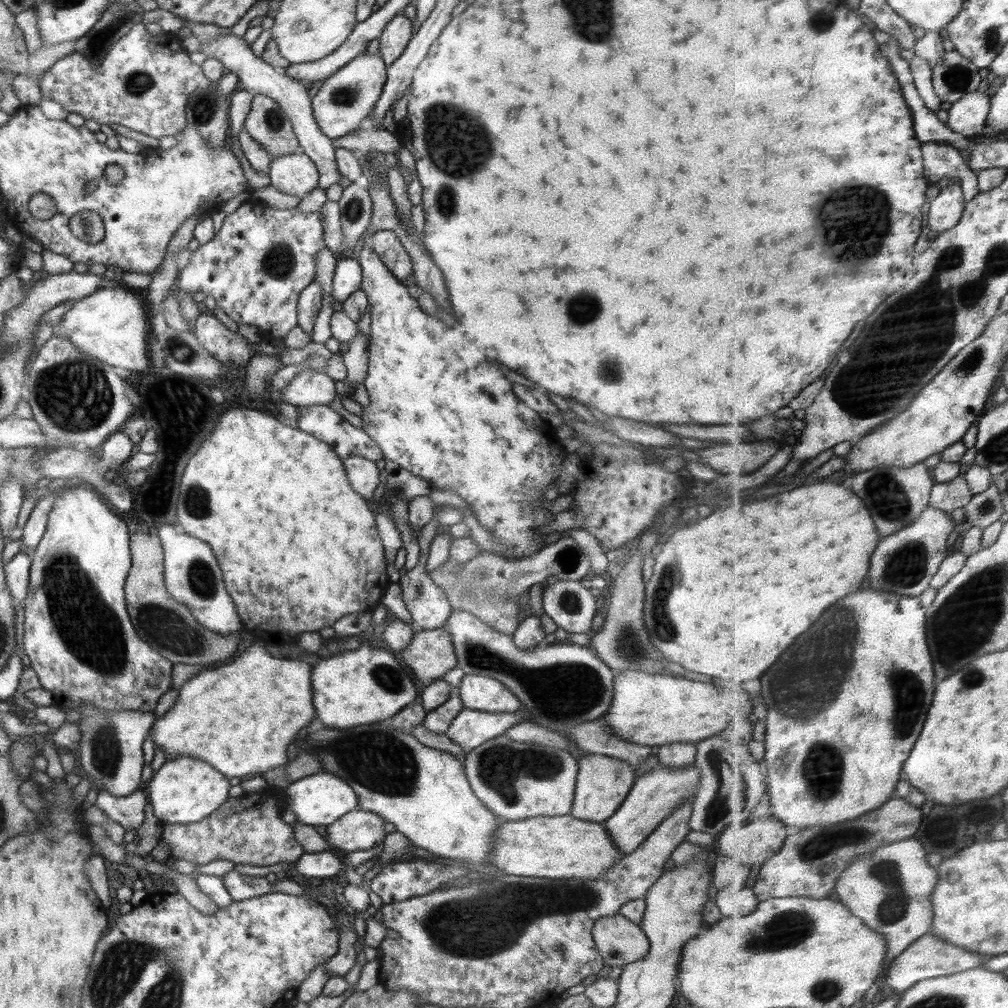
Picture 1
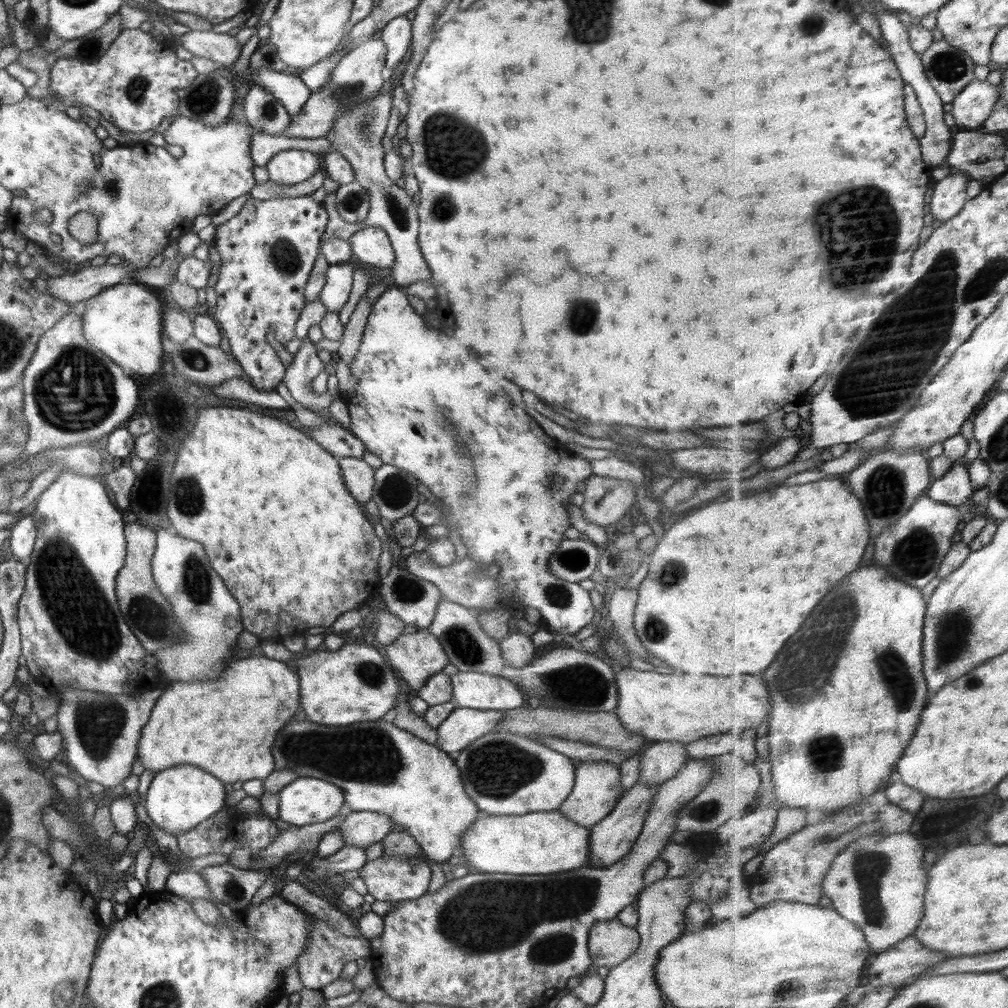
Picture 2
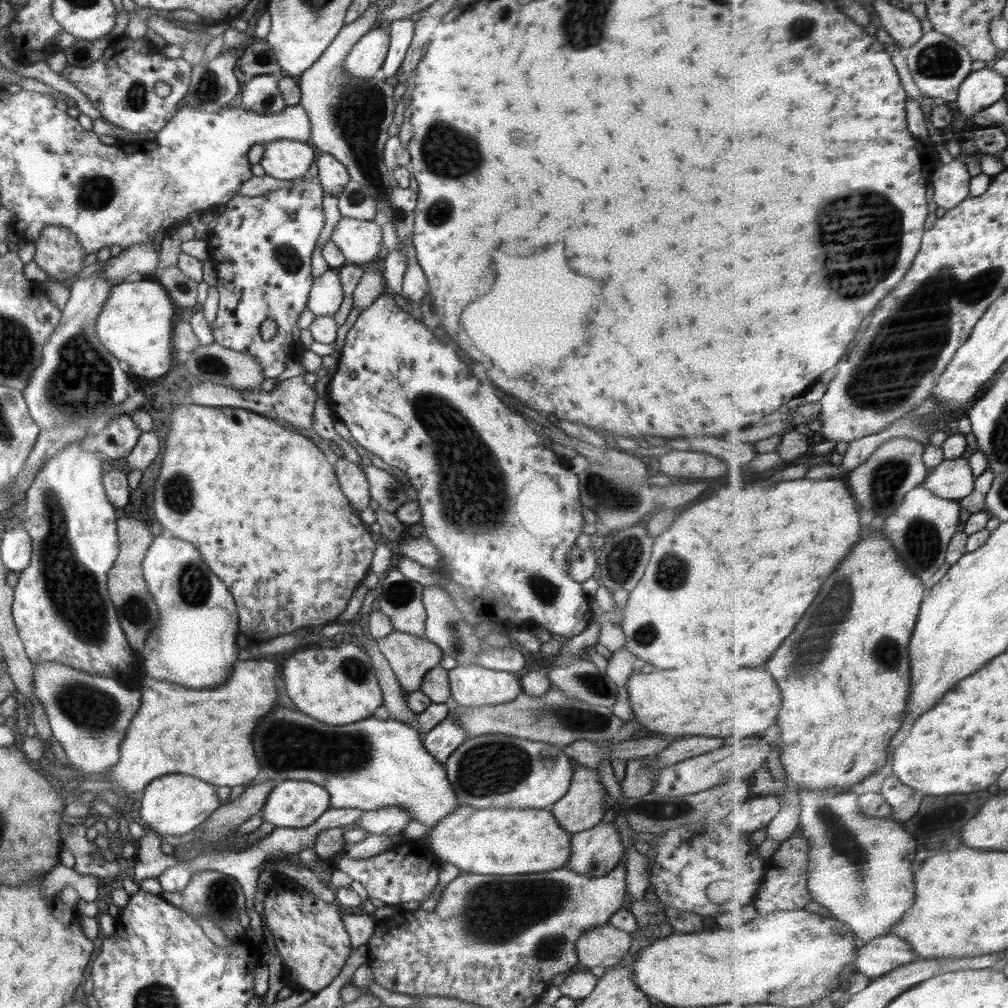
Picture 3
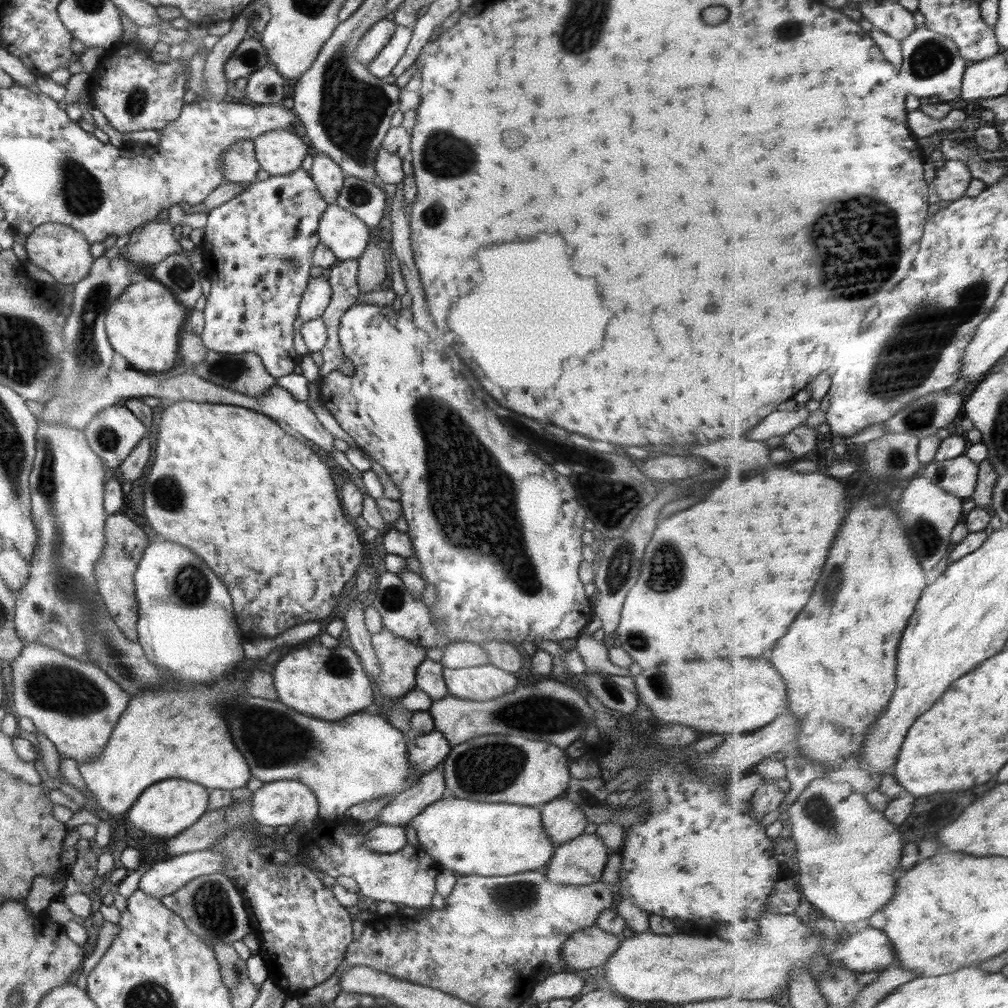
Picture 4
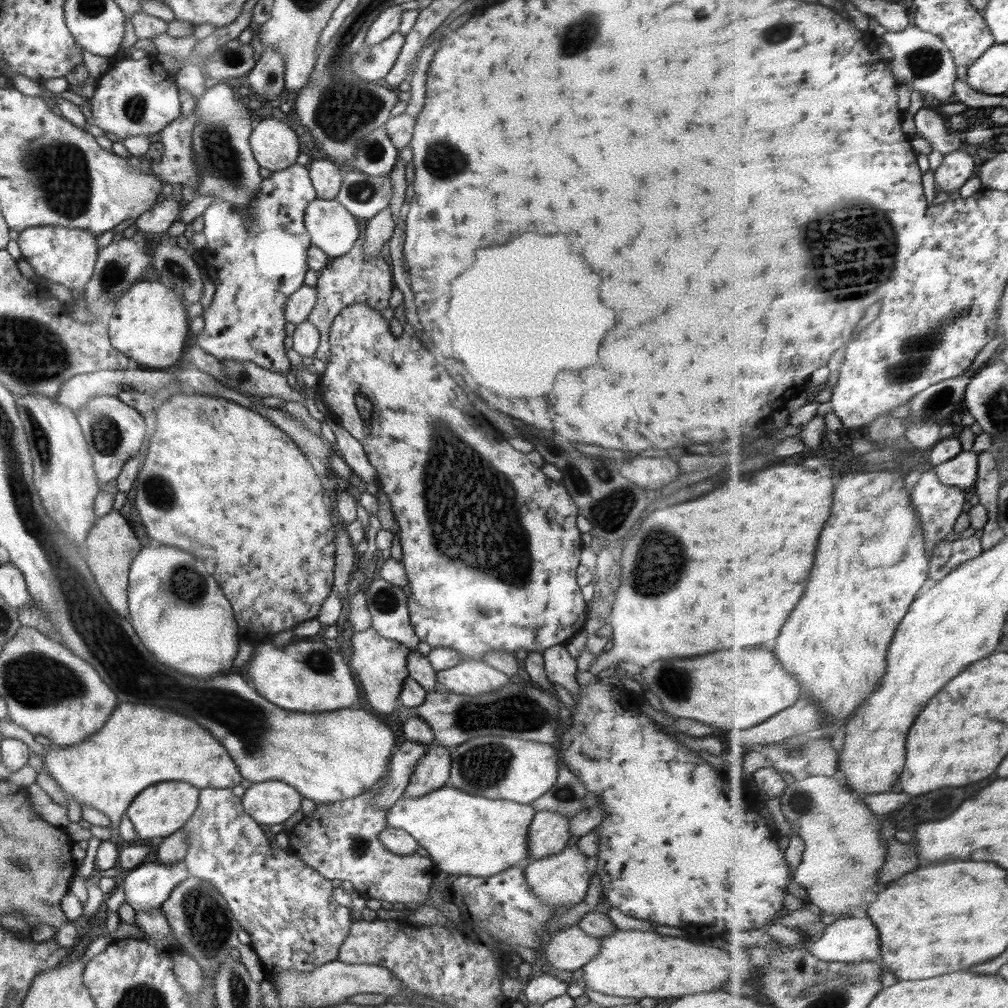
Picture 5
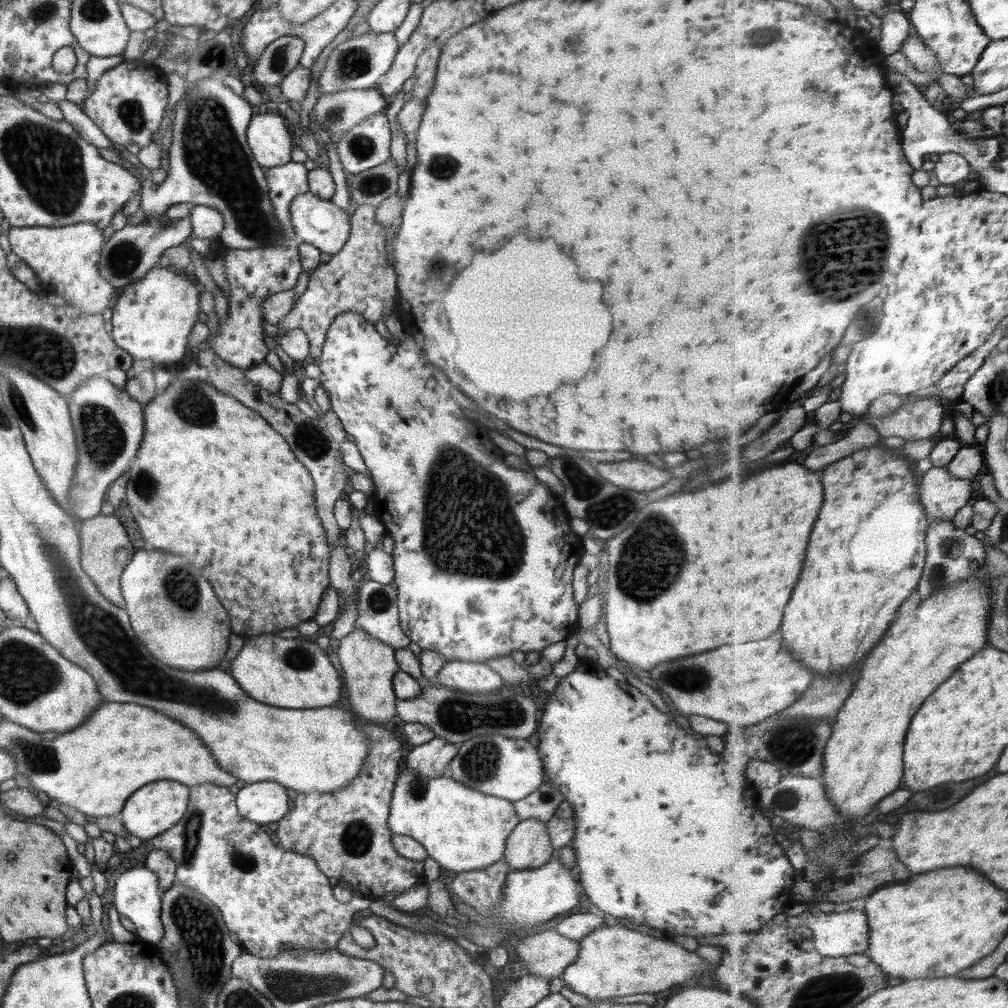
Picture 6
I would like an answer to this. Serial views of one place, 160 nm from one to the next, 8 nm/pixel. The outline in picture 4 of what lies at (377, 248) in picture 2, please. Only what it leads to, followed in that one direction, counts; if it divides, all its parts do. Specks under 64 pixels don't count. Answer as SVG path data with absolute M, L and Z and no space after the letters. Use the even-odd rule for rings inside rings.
M328 204L317 230L323 242L339 261L359 259L369 243L369 227L349 210Z

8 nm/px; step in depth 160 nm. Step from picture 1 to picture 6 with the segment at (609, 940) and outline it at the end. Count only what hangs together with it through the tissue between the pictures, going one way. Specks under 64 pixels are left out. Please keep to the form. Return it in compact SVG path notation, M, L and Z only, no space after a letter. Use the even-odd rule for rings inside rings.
M556 929L529 935L518 941L516 954L530 974L553 979L560 977L579 953L579 941L562 936Z

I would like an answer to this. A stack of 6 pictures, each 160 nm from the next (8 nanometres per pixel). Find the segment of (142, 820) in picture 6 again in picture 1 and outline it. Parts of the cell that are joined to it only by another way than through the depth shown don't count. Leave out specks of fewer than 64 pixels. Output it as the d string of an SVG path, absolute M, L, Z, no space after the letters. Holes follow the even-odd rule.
M178 756L170 758L153 774L148 788L148 800L155 818L163 824L200 822L217 810L228 798L229 778L209 762Z

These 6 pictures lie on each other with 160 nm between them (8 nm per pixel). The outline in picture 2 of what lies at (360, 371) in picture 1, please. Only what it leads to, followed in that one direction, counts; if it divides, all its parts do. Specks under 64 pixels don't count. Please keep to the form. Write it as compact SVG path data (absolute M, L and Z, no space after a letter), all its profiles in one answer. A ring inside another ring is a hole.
M366 293L360 298L359 304L354 309L350 321L345 326L341 344L336 352L337 358L350 365L360 348L363 332L367 324L367 318L371 313L371 305L368 303Z

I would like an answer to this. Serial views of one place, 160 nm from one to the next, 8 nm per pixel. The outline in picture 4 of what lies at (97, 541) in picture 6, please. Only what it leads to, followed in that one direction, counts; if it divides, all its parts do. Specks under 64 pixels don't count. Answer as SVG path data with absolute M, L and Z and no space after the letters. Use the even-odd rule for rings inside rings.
M112 514L105 520L104 551L100 561L94 566L94 578L97 580L97 592L106 606L112 620L125 634L128 640L137 640L138 598L136 598L134 574L136 568L149 546L147 535L142 527L134 524L128 516Z

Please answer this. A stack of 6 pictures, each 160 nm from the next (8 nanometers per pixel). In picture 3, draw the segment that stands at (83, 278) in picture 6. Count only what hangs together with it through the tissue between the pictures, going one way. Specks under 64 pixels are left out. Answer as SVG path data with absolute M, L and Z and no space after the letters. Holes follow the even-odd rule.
M45 226L41 229L40 238L35 242L34 262L44 270L50 279L74 281L74 276L78 274L84 266L84 258L87 254L82 245L78 242L76 235L70 230L60 226Z

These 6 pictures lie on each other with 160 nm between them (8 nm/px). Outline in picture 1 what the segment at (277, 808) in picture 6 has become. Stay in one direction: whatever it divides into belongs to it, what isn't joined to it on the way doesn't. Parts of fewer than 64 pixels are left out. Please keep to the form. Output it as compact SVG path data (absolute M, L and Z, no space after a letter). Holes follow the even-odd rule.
M314 774L295 780L284 790L286 809L292 811L299 822L312 826L331 825L348 812L358 808L358 797L354 789L335 774Z

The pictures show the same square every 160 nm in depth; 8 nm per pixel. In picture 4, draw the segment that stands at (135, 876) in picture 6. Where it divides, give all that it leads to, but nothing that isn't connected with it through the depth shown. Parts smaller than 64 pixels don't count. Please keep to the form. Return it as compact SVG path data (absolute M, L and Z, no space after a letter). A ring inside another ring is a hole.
M201 850L156 861L142 875L139 888L144 894L161 899L186 886L193 878L220 873L225 868L224 853Z

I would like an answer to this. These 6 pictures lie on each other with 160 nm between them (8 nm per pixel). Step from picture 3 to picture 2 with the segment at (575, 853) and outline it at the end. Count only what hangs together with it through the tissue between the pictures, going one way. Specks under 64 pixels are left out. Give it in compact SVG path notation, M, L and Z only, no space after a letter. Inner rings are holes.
M636 783L619 797L612 812L591 828L589 834L591 853L588 866L594 868L609 867L630 852L632 845L641 834L648 807L650 807L653 796L658 789L659 785L648 786Z

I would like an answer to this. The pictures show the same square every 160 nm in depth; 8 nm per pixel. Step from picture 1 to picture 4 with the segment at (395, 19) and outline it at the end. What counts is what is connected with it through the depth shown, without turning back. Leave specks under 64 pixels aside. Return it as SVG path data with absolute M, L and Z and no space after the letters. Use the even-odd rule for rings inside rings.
M396 25L396 30L390 37L388 44L384 46L384 49L380 51L376 58L372 59L372 62L366 65L368 72L372 73L372 76L376 76L376 78L382 80L392 75L392 71L394 71L396 64L402 59L406 47L411 41L411 34L410 27Z

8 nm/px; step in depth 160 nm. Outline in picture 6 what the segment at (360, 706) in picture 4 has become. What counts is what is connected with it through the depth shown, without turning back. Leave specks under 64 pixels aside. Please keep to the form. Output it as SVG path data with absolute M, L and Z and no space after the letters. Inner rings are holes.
M274 633L244 638L244 647L231 662L230 676L250 698L281 709L313 709L331 707L340 700L342 681L326 651L316 642L293 638L281 638Z

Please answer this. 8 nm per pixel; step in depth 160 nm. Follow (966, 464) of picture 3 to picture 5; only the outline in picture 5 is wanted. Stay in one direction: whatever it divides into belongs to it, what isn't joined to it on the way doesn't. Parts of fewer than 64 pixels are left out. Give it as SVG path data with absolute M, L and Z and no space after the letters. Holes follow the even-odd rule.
M975 450L964 451L950 462L934 466L934 470L950 486L972 488L979 481L980 457Z

